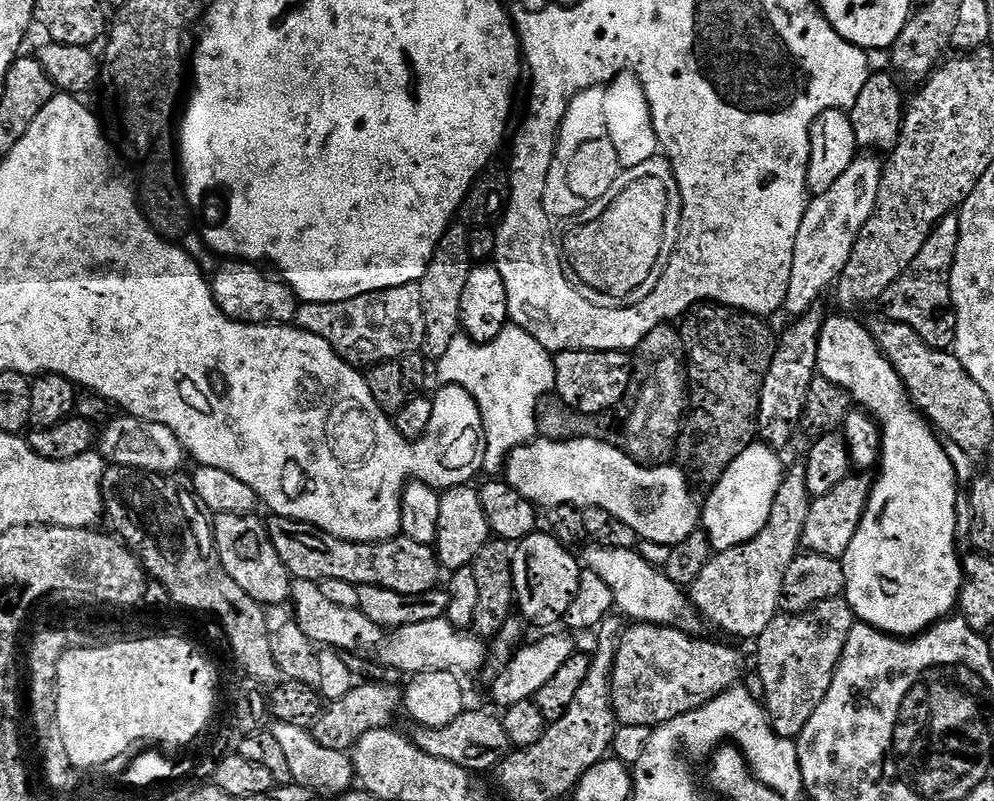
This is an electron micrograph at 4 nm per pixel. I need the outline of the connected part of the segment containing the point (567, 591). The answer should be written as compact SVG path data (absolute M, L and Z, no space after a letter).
M537 530L519 541L512 554L512 585L516 587L515 607L529 625L537 624L540 630L548 630L551 624L560 624L578 594L582 564L567 552L569 550L555 536Z

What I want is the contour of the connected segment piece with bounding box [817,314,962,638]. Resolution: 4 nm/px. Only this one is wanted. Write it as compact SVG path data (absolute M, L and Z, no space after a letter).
M829 315L821 326L817 352L819 375L825 380L834 382L843 392L847 392L851 403L859 406L869 416L873 417L880 429L878 471L875 473L877 476L874 476L872 480L872 492L868 495L868 505L862 514L862 522L858 526L858 530L854 534L846 554L842 557L844 566L844 591L842 596L843 599L847 600L848 605L852 607L852 613L854 613L859 623L868 624L871 628L877 628L880 632L887 632L889 636L911 638L920 635L922 632L927 632L933 624L939 624L941 620L951 613L948 612L951 608L953 611L957 607L960 598L962 560L959 555L956 557L956 484L958 485L956 464L954 460L948 457L949 449L942 443L941 437L934 431L931 423L914 407L907 390L904 389L903 382L898 378L898 374L894 370L894 366L890 366L888 359L880 353L880 348L876 344L871 331L865 325L863 328L858 321L851 320L851 315L839 315Z

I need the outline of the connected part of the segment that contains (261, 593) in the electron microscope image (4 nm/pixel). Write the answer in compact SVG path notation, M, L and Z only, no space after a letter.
M222 514L211 521L214 554L220 559L220 565L258 602L261 606L268 604L289 603L292 595L294 577L286 570L282 558L278 558L278 550L274 550L274 542L270 542L268 529L263 523L256 521L255 515L238 516Z

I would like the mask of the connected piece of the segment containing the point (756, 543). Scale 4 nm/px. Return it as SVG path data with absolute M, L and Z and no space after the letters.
M797 462L793 468L791 465L778 486L778 494L774 494L774 510L770 510L766 526L750 542L710 556L690 587L691 607L726 635L755 641L778 615L782 582L790 562L801 551L802 530L813 499L806 490L803 463Z

